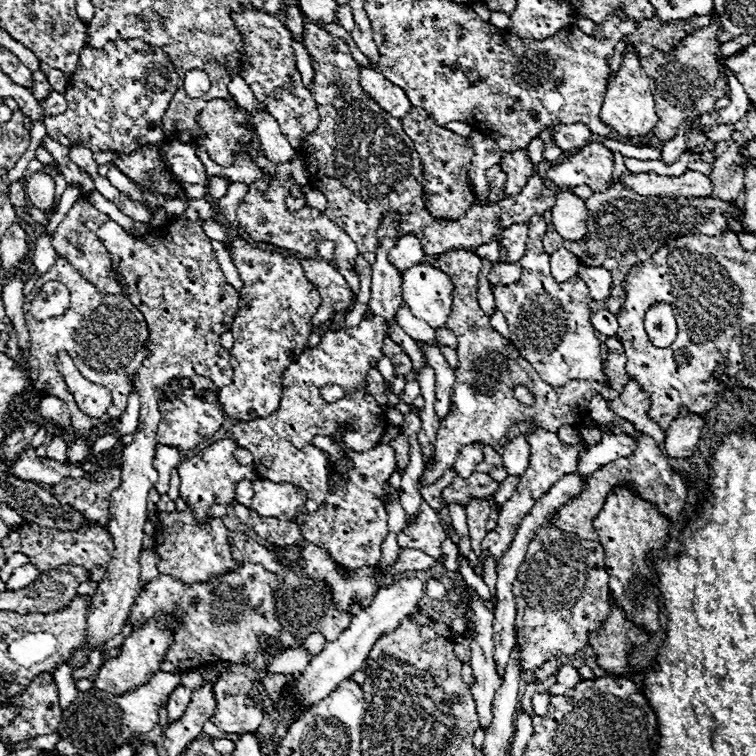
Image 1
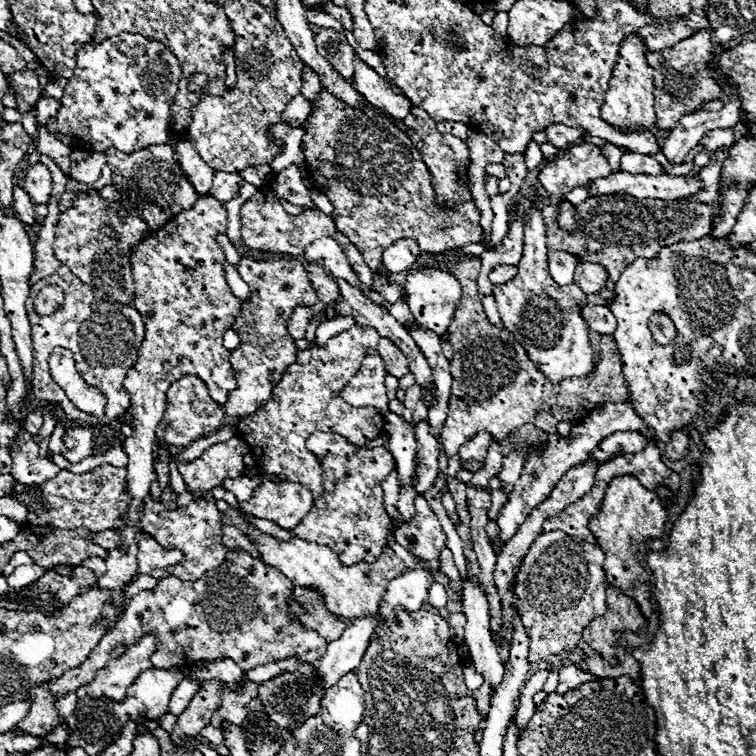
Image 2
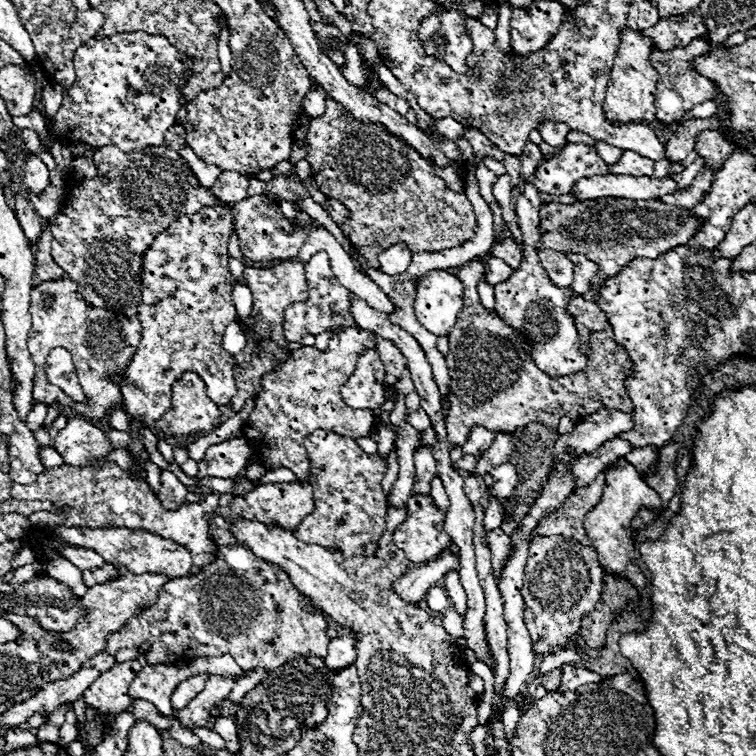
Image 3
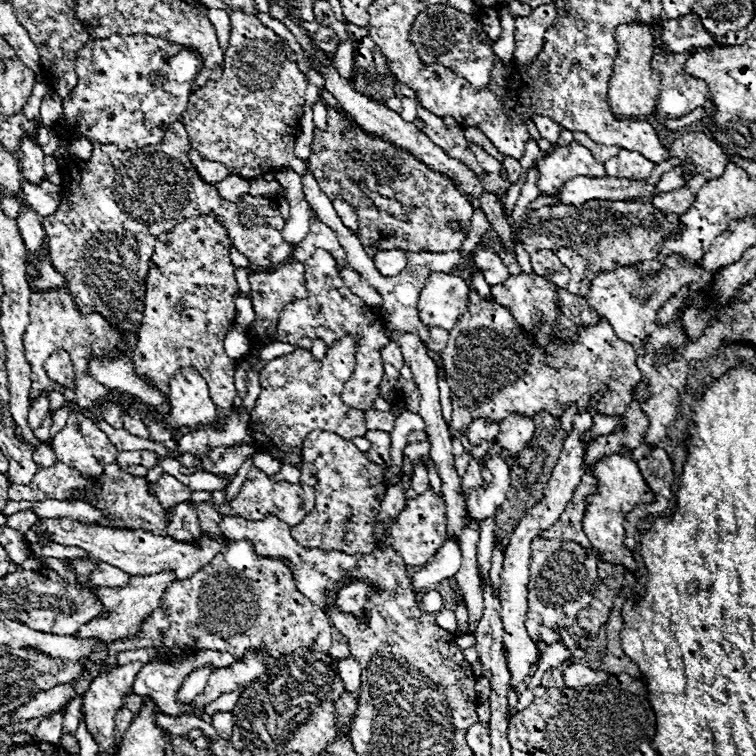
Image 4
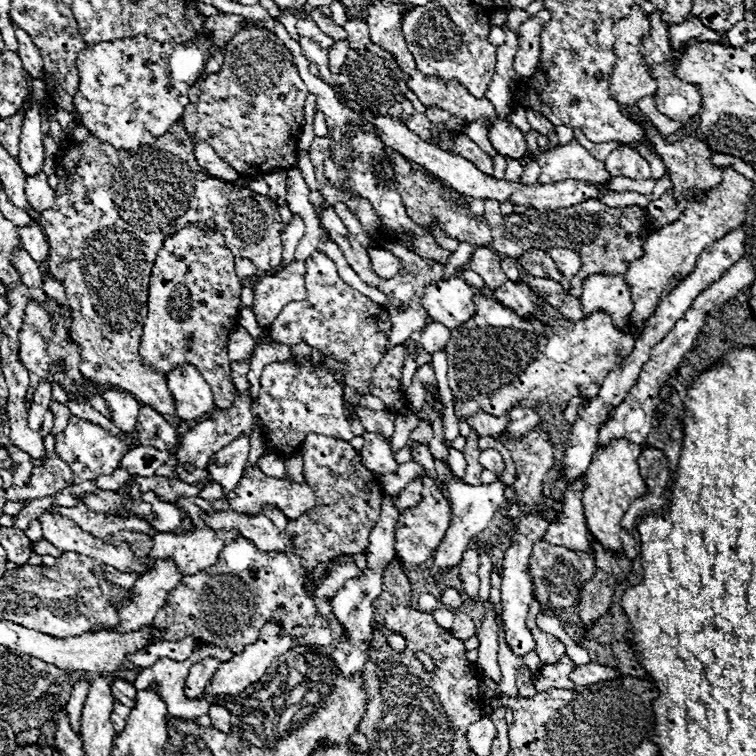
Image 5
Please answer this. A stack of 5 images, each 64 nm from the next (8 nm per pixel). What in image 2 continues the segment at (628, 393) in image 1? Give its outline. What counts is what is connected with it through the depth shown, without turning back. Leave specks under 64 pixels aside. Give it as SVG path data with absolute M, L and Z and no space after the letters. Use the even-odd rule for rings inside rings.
M628 402L628 404L604 404L602 410L592 410L588 418L584 418L582 422L572 426L572 432L568 438L562 438L560 434L548 436L548 446L546 446L544 454L542 456L530 454L524 474L516 482L514 490L508 496L508 502L504 504L504 508L498 516L498 528L500 528L502 540L506 542L516 534L518 526L528 518L530 510L536 508L536 504L540 504L544 498L550 496L550 490L556 486L560 476L564 476L564 472L568 472L568 468L586 460L588 454L592 452L592 448L596 448L596 444L600 444L600 440L604 440L606 436L610 436L614 432L636 432L636 430L644 432L644 424L636 416L632 402Z

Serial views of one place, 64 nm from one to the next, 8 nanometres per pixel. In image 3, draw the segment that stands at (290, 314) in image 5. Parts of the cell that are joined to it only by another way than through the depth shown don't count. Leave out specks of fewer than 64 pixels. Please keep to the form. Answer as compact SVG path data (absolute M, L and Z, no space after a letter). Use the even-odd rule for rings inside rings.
M318 252L314 254L306 264L306 284L310 290L310 298L306 302L296 302L292 306L286 308L284 312L284 338L288 342L300 342L300 338L312 334L322 334L326 330L332 330L334 334L344 332L346 328L354 328L358 326L356 320L350 314L350 292L338 282L338 278L334 276L332 268L330 268L330 258L326 252ZM374 348L364 350L356 364L354 380L348 380L342 388L342 400L356 410L378 410L386 400L384 376L386 372L378 352Z

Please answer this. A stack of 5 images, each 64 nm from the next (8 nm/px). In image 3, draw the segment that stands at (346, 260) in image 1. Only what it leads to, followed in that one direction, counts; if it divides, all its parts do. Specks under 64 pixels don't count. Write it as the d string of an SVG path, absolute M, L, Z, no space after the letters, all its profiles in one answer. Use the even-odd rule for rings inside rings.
M265 195L250 196L250 198L242 200L242 202L236 202L236 204L230 208L230 214L232 214L234 232L236 232L238 238L240 238L242 254L244 254L248 260L256 262L256 264L266 264L266 262L274 262L274 260L294 258L294 256L298 254L300 246L304 244L304 240L308 238L308 232L318 226L318 224L312 220L312 224L310 224L310 228L304 232L304 236L288 234L290 220L282 216L278 202L272 200L272 204L270 204L270 198Z

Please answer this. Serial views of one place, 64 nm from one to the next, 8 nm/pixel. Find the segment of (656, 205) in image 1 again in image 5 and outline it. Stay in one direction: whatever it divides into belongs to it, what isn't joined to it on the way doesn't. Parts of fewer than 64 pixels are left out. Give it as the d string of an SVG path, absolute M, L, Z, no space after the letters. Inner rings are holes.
M484 200L484 216L492 230L492 250L500 252L500 256L520 256L528 248L548 250L552 246L572 248L580 254L581 270L571 280L573 296L582 293L582 280L590 274L622 274L628 270L630 262L642 256L644 240L638 238L640 224L644 222L644 208L626 206L626 208L610 208L600 200L584 200L584 204L576 204L576 208L556 208L556 210L532 210L528 212L526 228L520 224L520 216L502 216L500 202Z

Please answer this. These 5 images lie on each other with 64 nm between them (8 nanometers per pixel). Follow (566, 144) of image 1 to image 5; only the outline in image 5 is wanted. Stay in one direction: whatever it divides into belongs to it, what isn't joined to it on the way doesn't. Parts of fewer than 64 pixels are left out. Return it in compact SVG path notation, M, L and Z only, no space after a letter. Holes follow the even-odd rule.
M526 110L526 120L528 120L528 124L530 124L536 132L540 132L540 134L548 134L548 130L554 128L540 112L534 112L534 110Z

